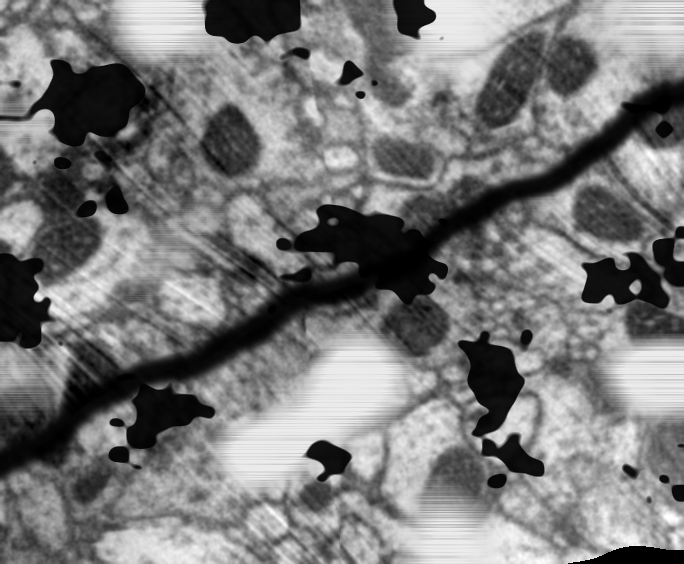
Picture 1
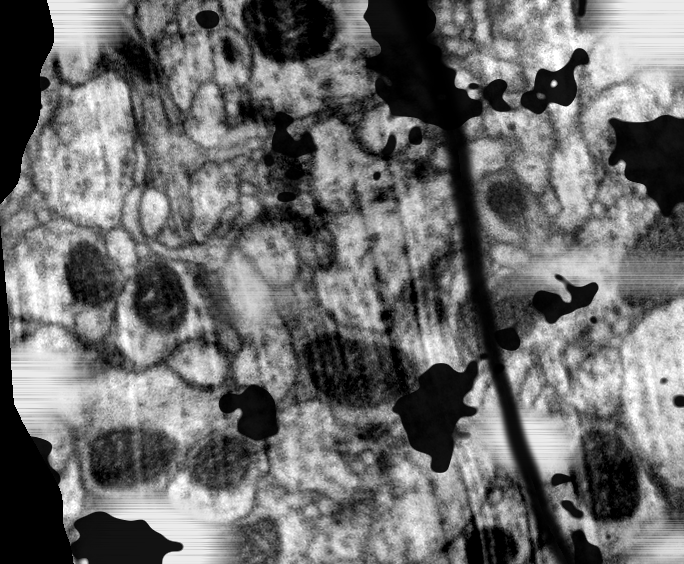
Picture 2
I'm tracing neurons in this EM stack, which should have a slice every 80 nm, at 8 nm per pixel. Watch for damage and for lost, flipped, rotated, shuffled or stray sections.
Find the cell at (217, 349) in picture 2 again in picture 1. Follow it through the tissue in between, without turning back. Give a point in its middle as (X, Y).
(367, 455)

